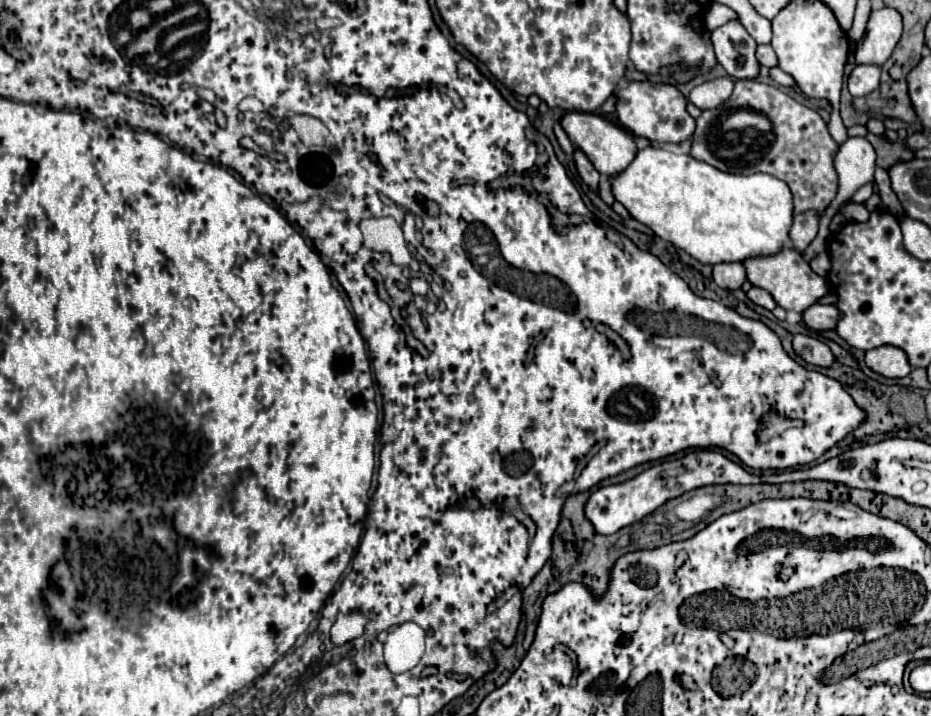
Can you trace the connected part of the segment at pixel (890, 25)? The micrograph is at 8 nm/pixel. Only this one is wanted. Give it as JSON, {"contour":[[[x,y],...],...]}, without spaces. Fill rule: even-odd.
{"contour":[[[884,7],[872,11],[864,37],[860,39],[854,59],[858,65],[882,65],[894,51],[902,35],[902,17],[896,9]]]}

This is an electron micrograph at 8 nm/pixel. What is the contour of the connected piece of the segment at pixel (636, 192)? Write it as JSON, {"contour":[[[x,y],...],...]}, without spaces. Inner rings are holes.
{"contour":[[[684,142],[680,145],[667,144],[667,149],[662,147],[646,147],[642,151],[638,151],[636,159],[632,161],[632,165],[628,169],[624,169],[622,173],[618,173],[616,177],[612,177],[612,193],[614,197],[628,209],[628,213],[638,219],[640,223],[648,225],[658,237],[662,237],[664,241],[684,249],[686,253],[690,253],[694,259],[698,259],[700,263],[710,263],[710,265],[716,265],[716,263],[728,263],[728,261],[746,261],[746,259],[752,259],[752,257],[768,257],[768,255],[776,255],[778,251],[782,251],[786,247],[786,243],[790,241],[790,227],[792,227],[792,217],[794,217],[794,203],[792,203],[792,193],[788,189],[788,185],[778,179],[778,177],[770,177],[768,173],[754,173],[754,175],[734,175],[734,173],[724,173],[724,171],[718,171],[716,167],[704,163],[704,161],[698,161],[690,155],[690,142]],[[677,148],[682,148],[687,155],[676,155]]]}

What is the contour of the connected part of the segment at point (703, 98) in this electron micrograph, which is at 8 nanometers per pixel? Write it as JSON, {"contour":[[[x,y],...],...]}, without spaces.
{"contour":[[[722,77],[722,79],[712,79],[706,81],[698,87],[694,87],[688,95],[688,101],[694,103],[698,109],[706,111],[712,107],[718,107],[720,103],[724,103],[731,96],[734,89],[734,81],[730,77]]]}

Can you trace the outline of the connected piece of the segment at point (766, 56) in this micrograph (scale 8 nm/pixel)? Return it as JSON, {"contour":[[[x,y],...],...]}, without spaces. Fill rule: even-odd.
{"contour":[[[758,45],[756,57],[758,57],[758,61],[760,61],[764,67],[768,67],[768,69],[770,69],[770,67],[778,67],[778,57],[776,57],[772,45]]]}

